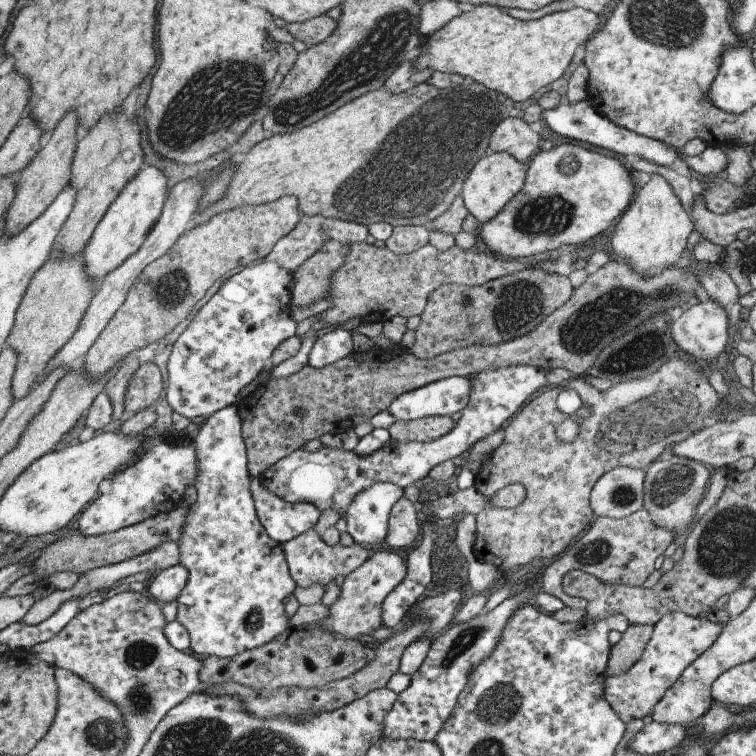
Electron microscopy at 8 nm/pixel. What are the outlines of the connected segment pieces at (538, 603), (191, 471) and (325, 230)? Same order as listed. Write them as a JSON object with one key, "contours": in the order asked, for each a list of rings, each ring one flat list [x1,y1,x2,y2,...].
{"contours":[[[528,586,526,590,520,591,512,598,507,598,490,612,480,613,476,618,464,624,446,628,430,643,422,666,410,674,410,686,404,692,397,694,398,700,394,702,392,710,384,716,382,741,392,739,434,741,434,736,442,730,444,722,450,718,458,695,464,691,464,688,467,688,472,670,496,650,502,638,502,632,506,628,506,622,512,618,514,610,520,610,524,606,534,606,547,615,554,615,555,612,564,608,565,604,555,596,550,596,545,592,536,592,534,588]],[[159,439,152,442,142,454,142,458,138,458,126,470,118,471,111,476,109,494,98,496,83,510,78,518,78,532,86,536,110,534,180,506,186,490,196,486,196,474,198,474,196,460,198,458,193,440,184,446,166,445,160,443]],[[301,215,296,228,293,228,288,236,284,236,272,247,272,250,263,259,264,262,276,262,278,266,286,268,288,272,293,272,302,262,306,262,316,250,320,250,326,240,336,240,340,244,351,244,364,242,368,238,370,231,367,225,357,222,340,220,337,218,324,218,324,216,304,216]]]}

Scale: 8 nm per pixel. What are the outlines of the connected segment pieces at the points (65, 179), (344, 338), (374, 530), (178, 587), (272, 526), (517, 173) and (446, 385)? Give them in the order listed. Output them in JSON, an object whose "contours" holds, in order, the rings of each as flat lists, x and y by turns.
{"contours":[[[68,110,66,116,58,124,56,128,51,130,46,140,34,156,32,162,22,170,20,178,16,183,16,196,12,206,8,208,8,216,4,222,4,234,8,236,16,236,18,232,22,232,26,226,30,226,36,218,38,218,45,210,56,200,56,196,64,190,64,187,70,181,70,168,72,168,72,160,75,154,77,143,81,132,78,130,78,116,76,110]],[[344,328,330,330,328,334,318,337,314,342,314,348,309,354,309,364,314,368,324,368,348,356,353,348,351,331]],[[376,482,354,496,346,510,346,524,356,543,368,547,384,542,389,529,390,511,402,495,402,488,388,482]],[[180,563,157,572,146,587,149,594,163,606,166,602,176,600,186,584,188,584,188,570]],[[253,477,250,492,258,518,268,536,275,542,285,543,292,540,317,524,321,510,307,502,289,503,270,492,260,481]],[[489,151,468,172,460,192,468,212,477,222,488,222,522,190,526,180,527,165,516,160,508,152]],[[446,377,399,396,388,406,396,420,418,420,429,416,452,416,462,412,470,400,468,377]]]}

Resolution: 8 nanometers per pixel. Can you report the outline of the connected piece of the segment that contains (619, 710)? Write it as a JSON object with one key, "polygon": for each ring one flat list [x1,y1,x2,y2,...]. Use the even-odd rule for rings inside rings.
{"polygon":[[680,612,665,614,654,625,652,638,646,645,642,658,620,676,606,675,606,702,626,725,634,718,646,719,668,688,679,680,680,675,694,660,714,644,722,630,720,624,714,624,708,618,691,617]]}

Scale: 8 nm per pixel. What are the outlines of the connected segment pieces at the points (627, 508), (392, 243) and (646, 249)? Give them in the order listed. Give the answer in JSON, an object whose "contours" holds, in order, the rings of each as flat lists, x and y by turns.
{"contours":[[[616,467,606,472,594,485,589,498,593,513,621,519,642,509,645,471]],[[398,225,385,240,385,248,397,255,412,254,428,244,429,229,425,225]],[[650,174,650,177,640,190,635,190,632,202,622,212,610,236,615,259,626,260,630,268,644,278,652,278,666,268,683,263,688,238,693,230,693,220,668,180,660,174]]]}

